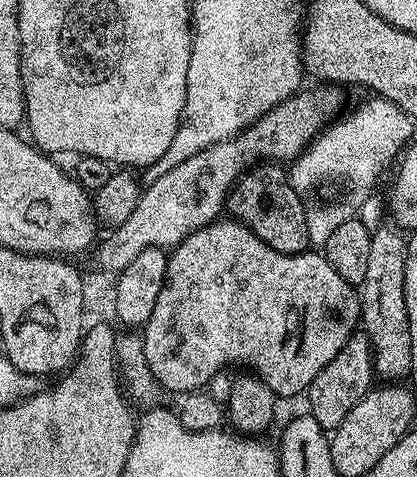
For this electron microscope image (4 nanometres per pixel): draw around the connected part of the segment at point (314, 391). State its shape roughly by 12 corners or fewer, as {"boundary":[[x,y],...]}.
{"boundary":[[354,333],[308,386],[331,433],[373,386],[372,343]]}

